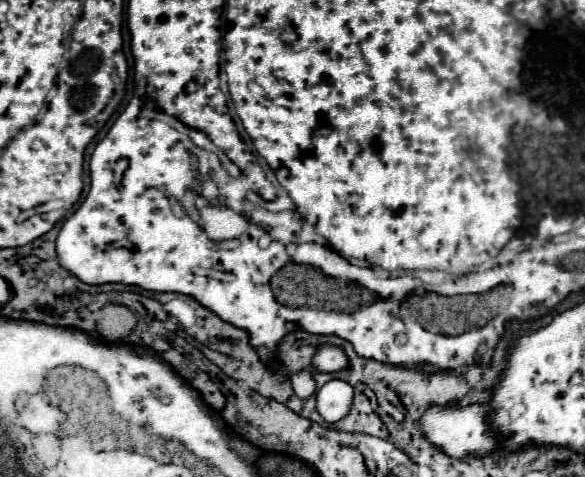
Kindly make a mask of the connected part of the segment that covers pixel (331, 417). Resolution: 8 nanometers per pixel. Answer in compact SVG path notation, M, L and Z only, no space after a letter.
M332 379L316 393L316 407L328 423L336 423L348 415L352 399L352 385L340 379Z

